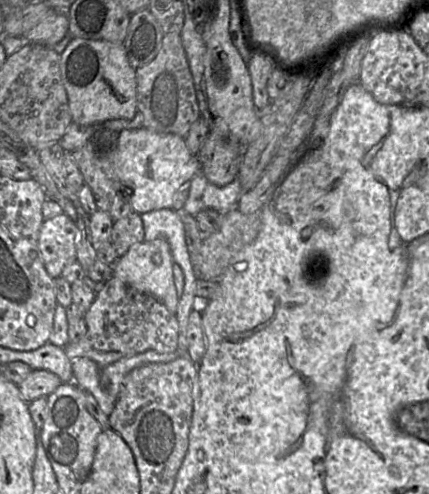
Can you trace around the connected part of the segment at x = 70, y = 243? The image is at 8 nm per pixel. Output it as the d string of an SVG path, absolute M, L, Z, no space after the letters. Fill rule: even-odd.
M66 214L46 219L39 232L38 247L48 274L56 279L64 267L77 260L77 226Z

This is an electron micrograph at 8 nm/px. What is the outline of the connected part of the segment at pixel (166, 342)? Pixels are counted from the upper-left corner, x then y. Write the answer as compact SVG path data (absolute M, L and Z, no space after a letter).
M116 277L97 289L95 300L83 319L87 325L84 337L64 346L70 359L84 357L107 366L148 350L160 354L178 352L180 330L176 314L153 296L137 291Z

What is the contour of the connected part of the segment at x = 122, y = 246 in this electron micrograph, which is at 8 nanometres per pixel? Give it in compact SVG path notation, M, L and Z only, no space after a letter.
M135 212L114 221L111 244L117 255L123 256L131 246L144 241L145 232L141 215Z

